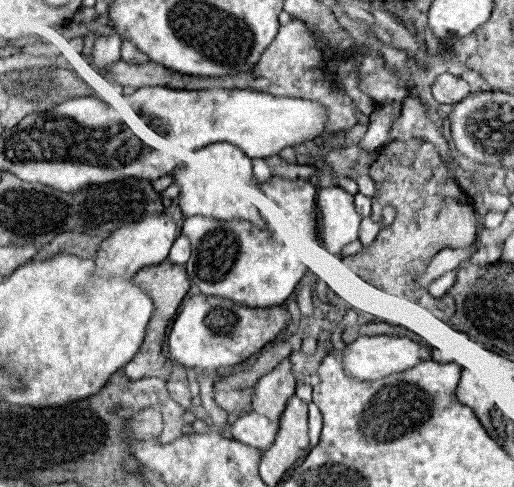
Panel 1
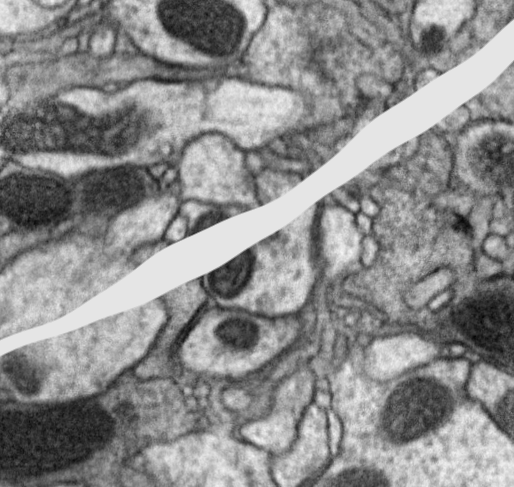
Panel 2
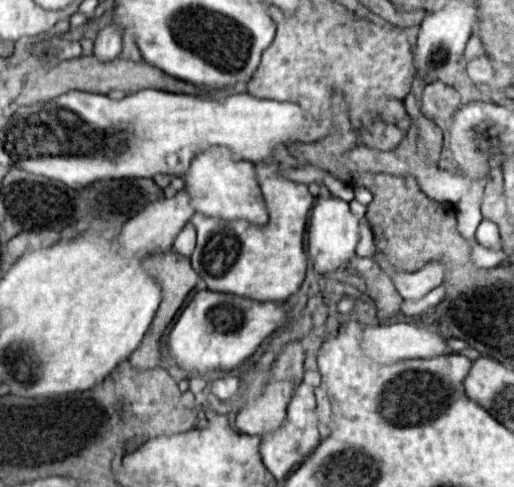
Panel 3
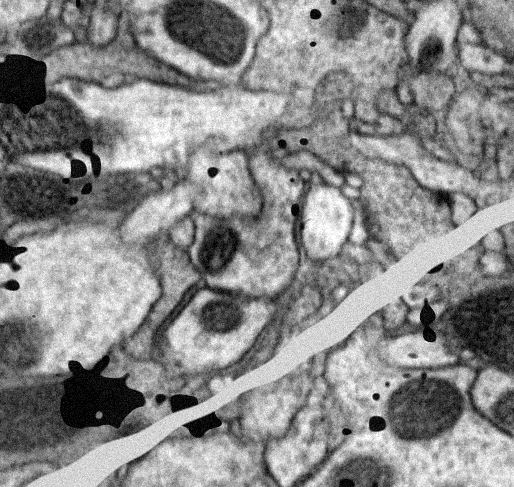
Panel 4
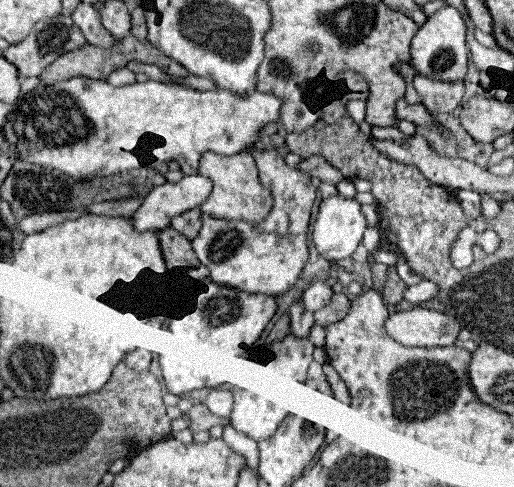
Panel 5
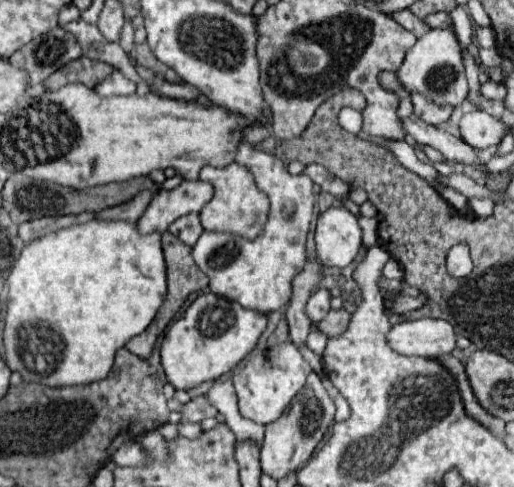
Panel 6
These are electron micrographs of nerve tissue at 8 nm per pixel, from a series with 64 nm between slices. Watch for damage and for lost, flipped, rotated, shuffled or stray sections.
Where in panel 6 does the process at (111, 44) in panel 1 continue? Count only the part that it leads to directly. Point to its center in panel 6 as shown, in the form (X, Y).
(111, 21)

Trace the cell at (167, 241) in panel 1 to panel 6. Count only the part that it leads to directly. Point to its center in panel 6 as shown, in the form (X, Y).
(169, 206)

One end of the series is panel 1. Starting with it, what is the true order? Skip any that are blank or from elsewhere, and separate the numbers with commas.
1, 2, 3, 4, 5, 6

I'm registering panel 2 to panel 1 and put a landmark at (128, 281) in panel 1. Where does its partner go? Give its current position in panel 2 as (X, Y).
(125, 264)

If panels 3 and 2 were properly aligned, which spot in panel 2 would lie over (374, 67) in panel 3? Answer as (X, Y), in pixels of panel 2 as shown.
(365, 52)

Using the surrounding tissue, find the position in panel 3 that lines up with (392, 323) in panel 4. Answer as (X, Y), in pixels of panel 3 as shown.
(386, 312)

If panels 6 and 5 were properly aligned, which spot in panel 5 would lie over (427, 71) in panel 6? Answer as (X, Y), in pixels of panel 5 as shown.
(430, 60)

